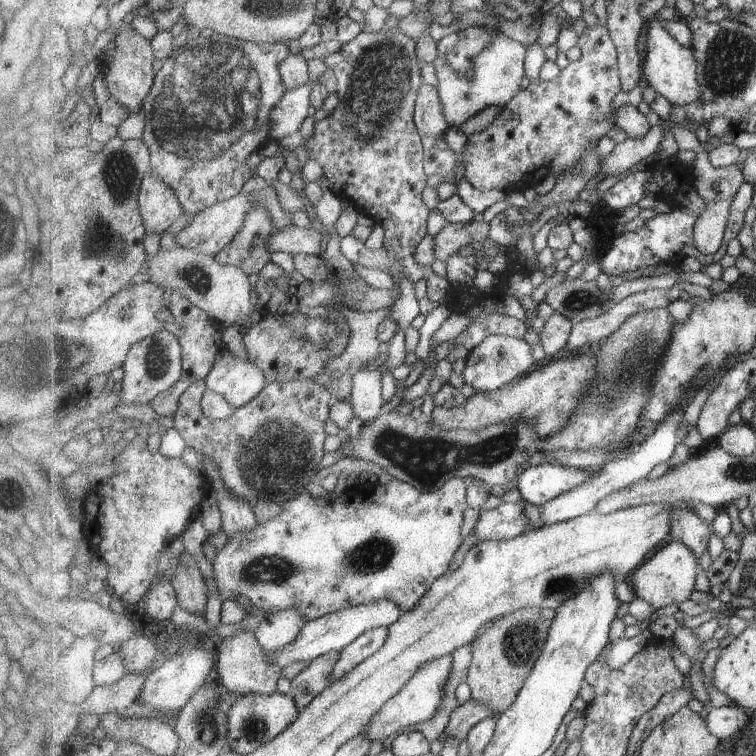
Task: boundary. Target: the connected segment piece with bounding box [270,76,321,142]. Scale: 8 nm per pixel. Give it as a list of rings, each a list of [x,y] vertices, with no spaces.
[[[312,77],[305,86],[292,91],[288,90],[283,95],[283,98],[277,103],[270,116],[272,120],[271,140],[279,142],[278,140],[295,134],[301,128],[301,124],[307,118],[307,108],[312,104],[310,98],[313,85],[321,83],[319,81],[320,77]]]

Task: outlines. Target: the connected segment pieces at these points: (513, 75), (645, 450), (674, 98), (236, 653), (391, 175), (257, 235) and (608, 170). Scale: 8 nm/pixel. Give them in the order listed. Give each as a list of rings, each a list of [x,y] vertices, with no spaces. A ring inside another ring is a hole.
[[[496,33],[497,38],[476,58],[474,71],[469,77],[462,77],[447,60],[437,64],[437,78],[440,80],[437,88],[451,127],[461,126],[489,106],[507,106],[521,90],[521,80],[526,76],[528,48],[505,34]]]
[[[684,403],[677,411],[668,415],[666,419],[657,427],[657,430],[648,438],[645,439],[639,446],[639,450],[630,453],[624,458],[616,458],[609,461],[599,474],[588,479],[582,485],[571,489],[568,493],[550,500],[547,504],[540,507],[541,521],[543,526],[554,525],[563,521],[576,519],[581,515],[594,512],[598,506],[599,501],[603,500],[608,494],[623,490],[626,486],[631,486],[634,482],[641,479],[646,479],[655,466],[659,466],[661,462],[672,462],[674,456],[677,454],[675,446],[682,442],[679,438],[677,430],[679,426],[685,424],[683,420],[683,412],[689,404]]]
[[[657,17],[651,19],[646,34],[645,78],[659,94],[669,99],[672,105],[693,105],[701,103],[702,88],[698,80],[698,62],[691,47],[683,46],[666,29],[665,23]]]
[[[241,629],[233,636],[224,639],[215,652],[217,654],[218,682],[229,693],[239,696],[253,693],[272,695],[278,691],[278,683],[282,677],[281,667],[265,656],[265,649],[255,631]]]
[[[381,31],[380,33],[367,33],[363,32],[354,38],[351,42],[342,45],[342,47],[334,53],[331,53],[324,59],[325,64],[332,69],[337,80],[336,93],[338,94],[338,105],[333,112],[330,112],[324,119],[317,121],[313,130],[313,135],[311,135],[307,140],[305,140],[305,149],[308,153],[308,159],[315,160],[321,168],[323,168],[323,174],[326,176],[329,182],[329,188],[343,201],[347,200],[349,203],[353,204],[355,208],[359,209],[361,213],[369,215],[374,218],[377,223],[385,227],[385,248],[392,252],[398,259],[402,261],[402,271],[400,274],[407,280],[411,282],[419,282],[419,280],[426,280],[428,290],[426,296],[429,297],[433,302],[441,304],[447,300],[449,292],[451,292],[451,284],[447,278],[437,277],[435,272],[431,270],[431,267],[427,268],[417,264],[413,252],[415,248],[421,244],[421,241],[427,236],[427,220],[432,216],[432,209],[425,204],[424,201],[424,190],[427,186],[427,173],[424,167],[424,152],[425,146],[423,142],[423,136],[417,128],[416,121],[414,120],[414,112],[416,111],[416,100],[418,99],[420,88],[423,86],[423,81],[421,78],[421,67],[420,58],[418,57],[418,52],[416,51],[416,46],[418,41],[406,35],[403,32],[390,33]]]
[[[261,205],[248,214],[237,236],[215,257],[224,265],[242,268],[248,275],[260,273],[267,262],[275,259],[268,249],[268,238],[273,232],[271,212]]]
[[[661,123],[651,126],[651,130],[643,137],[629,137],[625,142],[616,143],[614,149],[602,158],[604,176],[627,174],[639,162],[647,160],[651,154],[657,153],[664,139],[664,128]]]

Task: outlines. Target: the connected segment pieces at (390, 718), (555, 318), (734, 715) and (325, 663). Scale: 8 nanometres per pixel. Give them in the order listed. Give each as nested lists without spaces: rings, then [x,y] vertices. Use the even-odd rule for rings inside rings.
[[[448,654],[431,662],[417,672],[415,676],[404,686],[399,695],[394,696],[373,718],[366,728],[366,737],[371,741],[389,738],[391,734],[397,734],[401,728],[415,726],[419,722],[431,720],[443,702],[443,690],[445,682],[450,678],[454,667],[454,656]]]
[[[553,313],[539,333],[539,342],[545,350],[546,360],[567,348],[574,323],[562,314]]]
[[[739,705],[718,709],[712,708],[706,716],[706,723],[711,734],[721,741],[726,741],[741,732],[751,722],[751,713]]]
[[[328,652],[316,658],[292,679],[291,694],[301,710],[311,704],[332,683],[332,674],[337,662],[339,653]]]

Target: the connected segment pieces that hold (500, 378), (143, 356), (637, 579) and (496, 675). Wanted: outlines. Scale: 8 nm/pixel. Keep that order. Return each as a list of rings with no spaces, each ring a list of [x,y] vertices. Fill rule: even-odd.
[[[491,335],[472,350],[472,354],[465,360],[466,367],[462,374],[465,382],[477,392],[494,391],[527,374],[534,361],[531,345],[527,340],[509,335]]]
[[[169,331],[157,332],[133,346],[123,366],[124,377],[119,404],[137,406],[150,404],[164,390],[172,387],[183,374],[182,346],[179,339]]]
[[[669,540],[667,545],[632,573],[628,580],[634,586],[637,598],[646,600],[658,609],[672,602],[679,604],[681,601],[689,600],[691,594],[695,592],[695,578],[700,570],[698,558],[690,546],[681,541]]]
[[[525,607],[487,625],[473,640],[474,657],[466,682],[471,688],[471,699],[493,709],[491,717],[498,720],[516,702],[541,656],[551,623],[543,620],[541,609]]]

